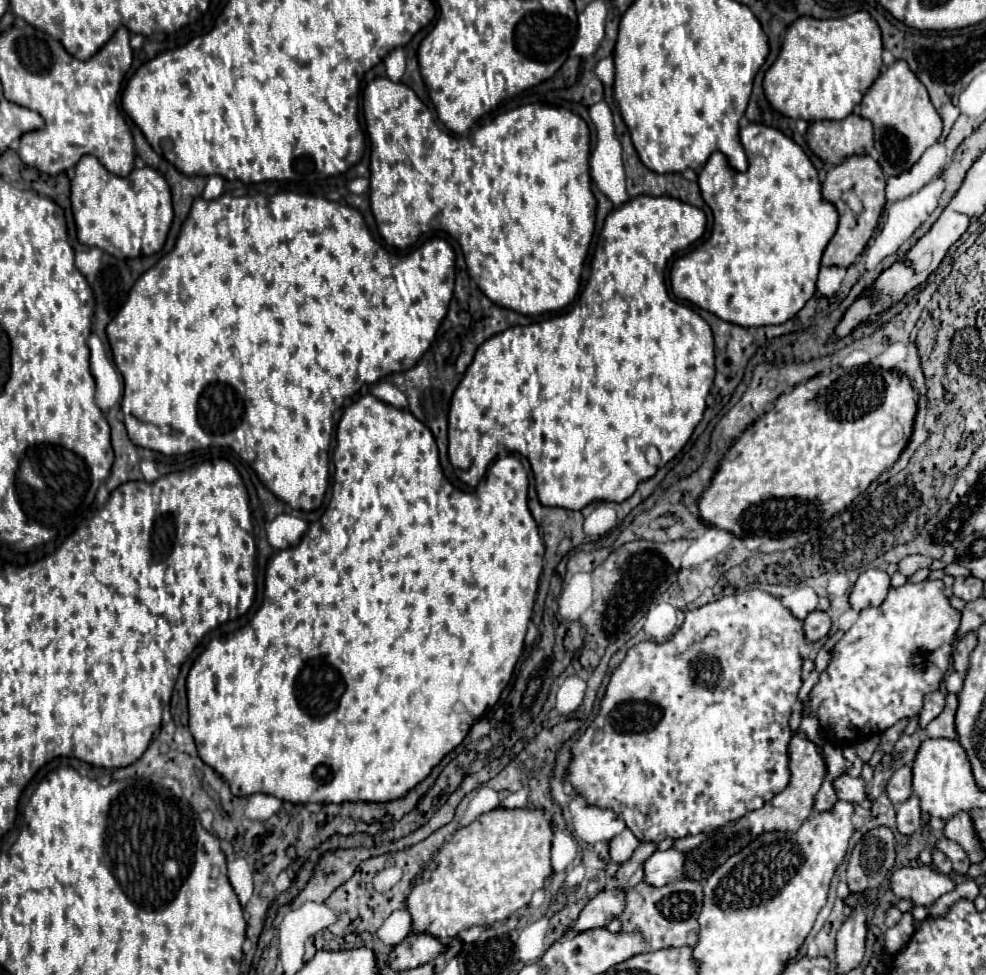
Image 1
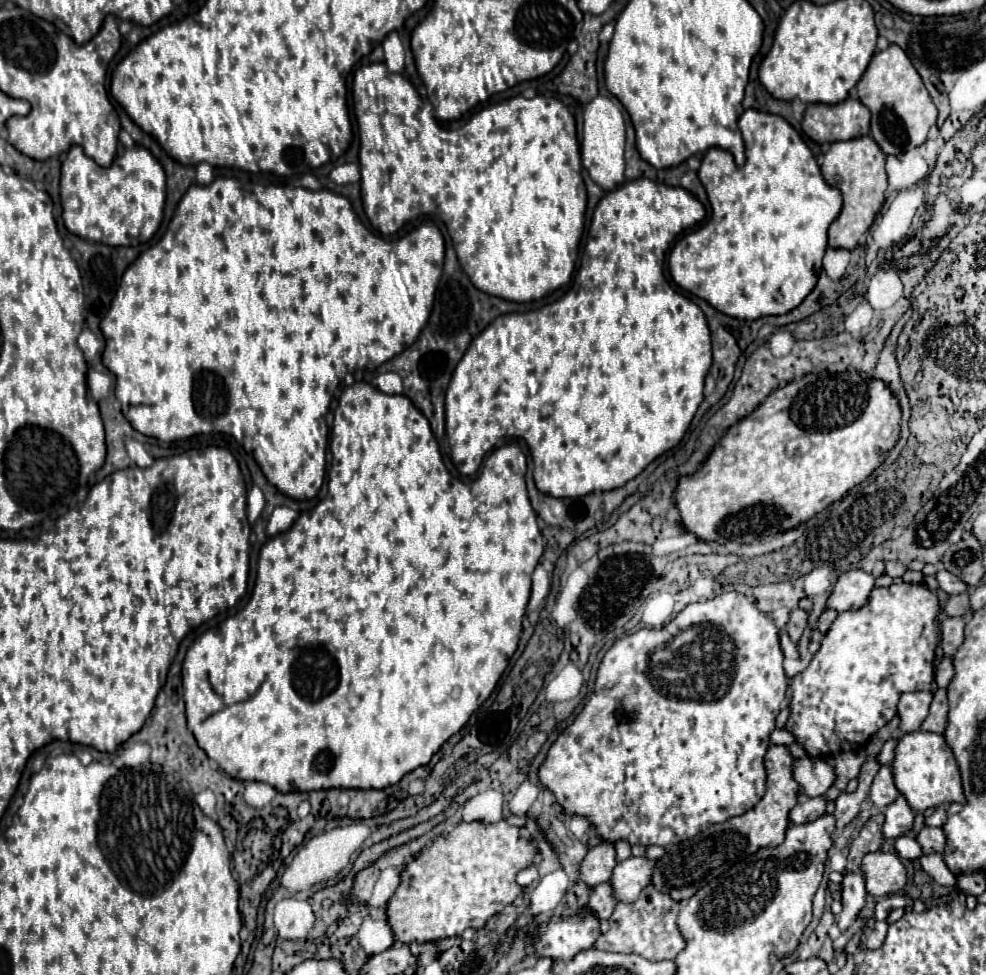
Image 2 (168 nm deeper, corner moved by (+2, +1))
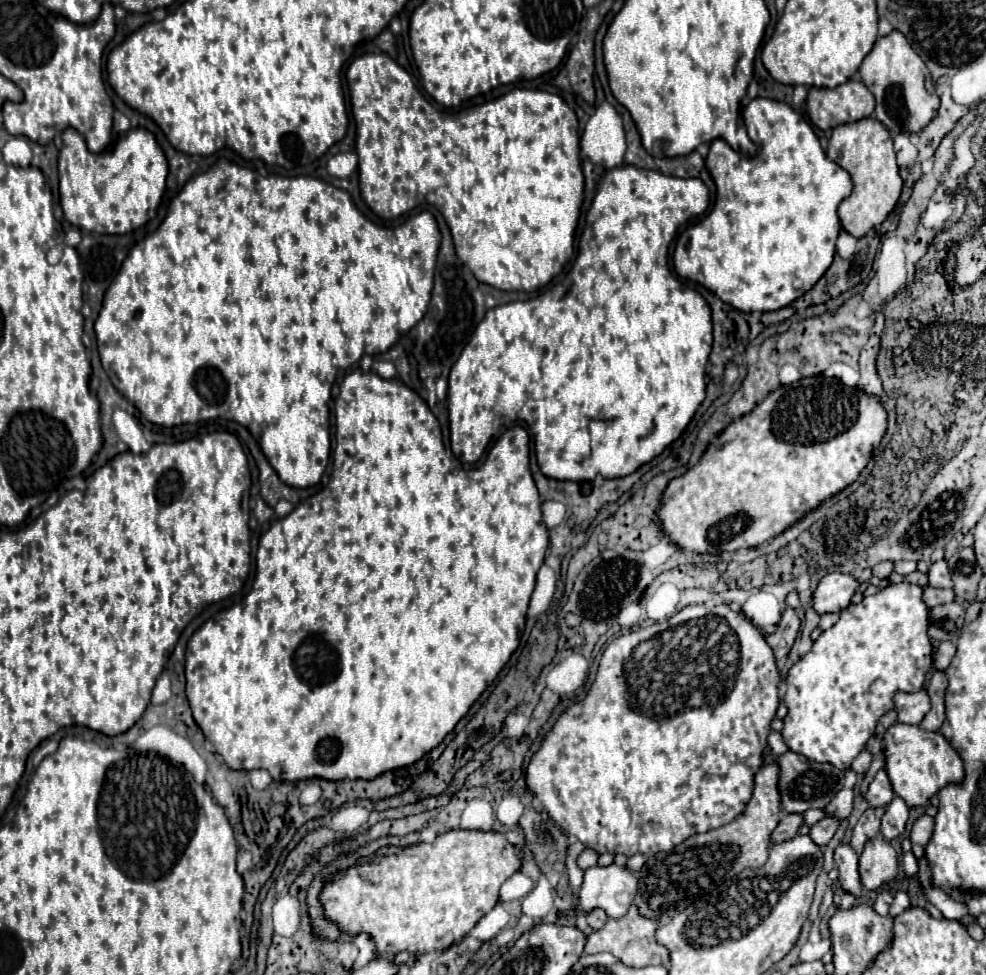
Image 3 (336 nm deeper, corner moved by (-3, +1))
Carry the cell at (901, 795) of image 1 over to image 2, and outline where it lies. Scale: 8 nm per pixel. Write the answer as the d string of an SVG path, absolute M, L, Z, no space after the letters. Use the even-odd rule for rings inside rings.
M881 766L873 784L871 784L871 790L869 790L869 798L873 800L873 804L877 808L885 808L889 806L895 798L899 796L899 790L895 788L893 784L893 774L891 774L891 768L889 766Z

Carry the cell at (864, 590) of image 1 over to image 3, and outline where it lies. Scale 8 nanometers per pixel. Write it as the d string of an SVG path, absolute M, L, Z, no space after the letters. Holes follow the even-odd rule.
M844 572L826 574L814 592L814 610L818 614L828 614L848 608L858 586L860 582L852 574Z

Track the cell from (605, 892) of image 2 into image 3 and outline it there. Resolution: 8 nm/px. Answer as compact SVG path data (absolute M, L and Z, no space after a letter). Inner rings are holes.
M594 908L594 910L586 916L586 920L588 920L588 924L590 924L594 930L600 930L600 928L604 928L604 924L606 924L608 916L606 916L606 912L604 912L604 910Z

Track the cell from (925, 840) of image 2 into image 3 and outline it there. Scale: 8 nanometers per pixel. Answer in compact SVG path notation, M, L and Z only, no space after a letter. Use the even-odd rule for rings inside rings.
M924 814L922 818L918 818L918 820L914 822L910 840L912 840L912 852L916 854L916 858L924 856L924 848L926 848L926 844L930 842L932 832L934 832L934 818L930 818L930 816Z

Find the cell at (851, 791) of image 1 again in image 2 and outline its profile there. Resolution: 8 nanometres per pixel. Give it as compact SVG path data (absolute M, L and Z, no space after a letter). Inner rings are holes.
M795 758L793 760L793 778L801 788L801 794L807 798L823 796L829 786L835 782L835 770L823 758Z

